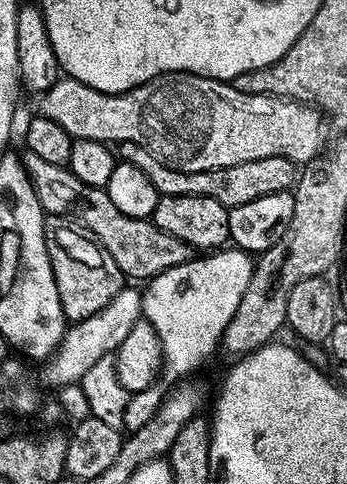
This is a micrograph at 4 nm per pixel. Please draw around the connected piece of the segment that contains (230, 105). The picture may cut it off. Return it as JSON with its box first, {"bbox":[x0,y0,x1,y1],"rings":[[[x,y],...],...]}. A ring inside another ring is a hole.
{"bbox":[40,71,326,173],"rings":[[[169,71],[166,75],[157,75],[151,81],[143,85],[133,87],[130,91],[121,91],[118,95],[112,95],[99,89],[91,89],[83,85],[78,79],[62,77],[51,88],[44,91],[40,96],[40,114],[46,115],[51,121],[63,125],[63,129],[68,135],[76,139],[90,139],[108,145],[117,145],[123,141],[131,141],[135,145],[143,145],[153,155],[154,159],[163,161],[171,169],[176,171],[186,171],[187,173],[199,173],[200,171],[210,171],[216,167],[230,167],[231,165],[243,165],[243,161],[259,161],[259,157],[283,157],[290,159],[295,165],[306,165],[317,158],[326,150],[325,127],[321,124],[323,118],[320,110],[314,109],[308,103],[297,103],[294,99],[281,99],[277,95],[248,95],[233,87],[232,82],[219,79],[209,79],[205,75],[192,75],[189,71]]]}

